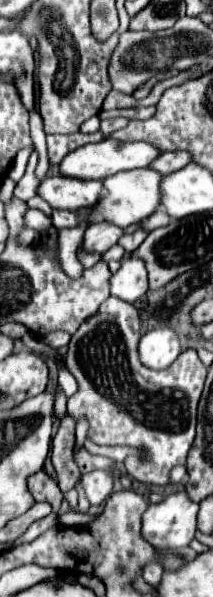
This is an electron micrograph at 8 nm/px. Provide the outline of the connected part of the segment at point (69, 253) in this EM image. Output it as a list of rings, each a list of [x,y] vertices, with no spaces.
[[[79,209],[79,227],[59,231],[59,261],[65,269],[65,275],[69,277],[81,277],[83,273],[83,265],[77,261],[77,247],[83,239],[85,229],[89,227],[87,215],[89,209]]]

